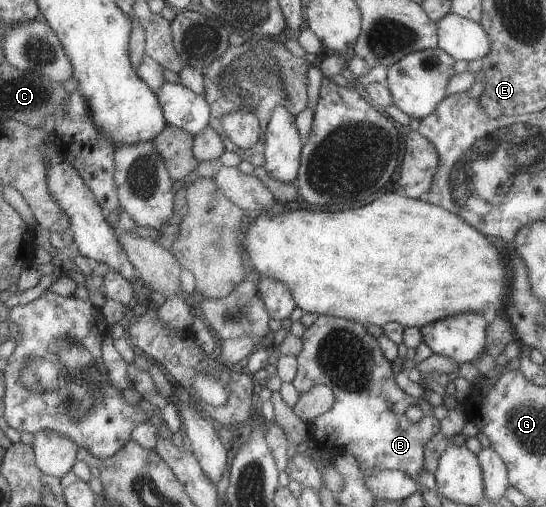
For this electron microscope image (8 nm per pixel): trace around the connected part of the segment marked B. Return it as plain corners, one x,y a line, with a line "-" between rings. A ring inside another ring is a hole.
318,315
317,318
315,318
314,322
310,324
309,327
306,327
302,336
299,338
302,341
302,350
295,356
297,358
297,371
294,375
294,378
291,380
290,384
299,392
303,393
307,390
310,390
313,386
316,385
324,385
330,388
332,391
334,402
332,403
332,406
320,416
317,416
316,418
313,418
309,424
307,424
307,430
309,437
313,440
316,440
318,444
320,444
320,448
327,448
328,450
340,450
340,452
345,452
348,454
351,454
358,463
358,466
362,472
367,473
368,471
371,471
372,469
390,469
390,470
397,470
404,474
407,474
412,478
412,480
417,484
417,488
420,491
425,490
422,486
419,485
418,482
418,474
420,474
420,471
423,469
423,450
424,450
424,444
436,434
436,432
439,431
439,422
432,417
432,407
428,402
426,402
422,397
411,397
407,394
405,394
399,387
396,385
396,382
394,381
394,374
392,372
392,369
390,368
390,361
388,361
380,351
380,348
378,347
378,341
376,341
376,337
372,337
368,332
366,332
365,326
361,325
360,323
348,320
348,319
339,319
334,317
329,317
328,315
-
408,406
418,406
418,408
422,412
422,417
417,422
411,422
405,415
404,412
406,412
406,408

